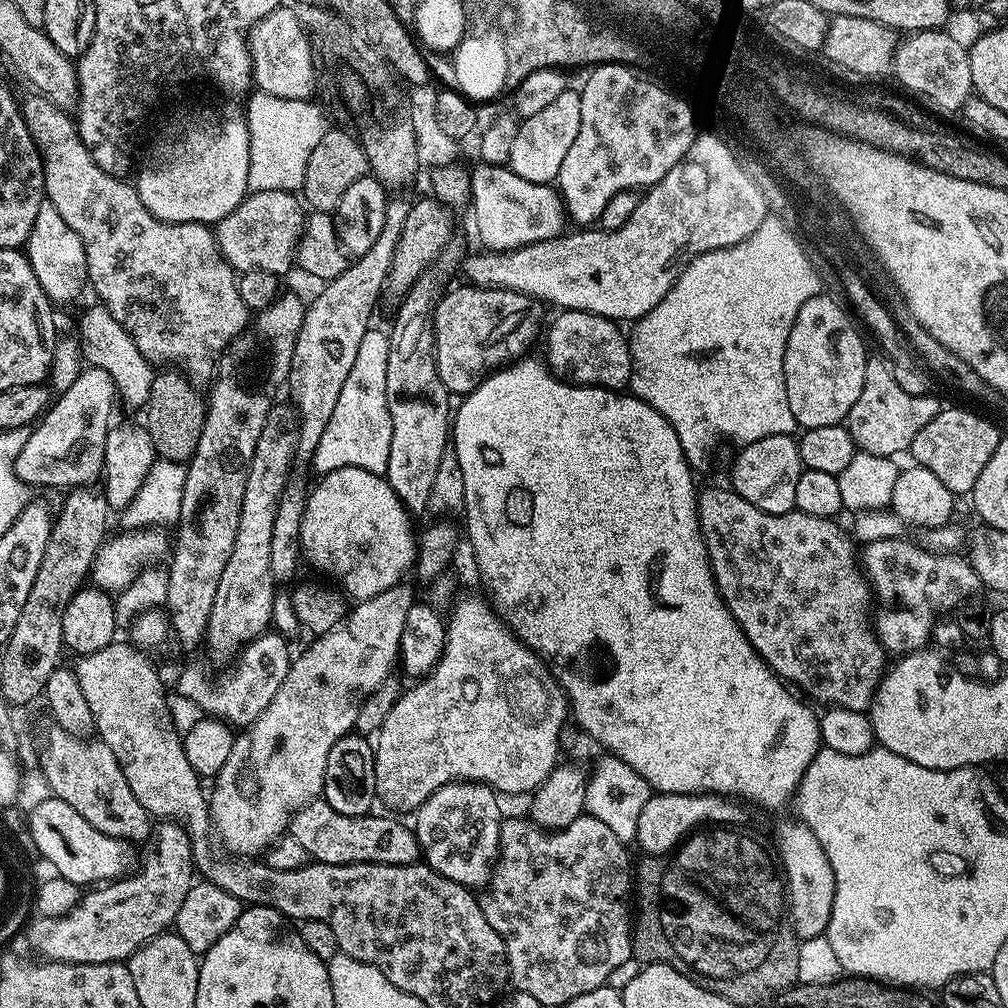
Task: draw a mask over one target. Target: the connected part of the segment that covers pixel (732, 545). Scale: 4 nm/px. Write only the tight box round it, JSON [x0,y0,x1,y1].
[696,487,886,712]

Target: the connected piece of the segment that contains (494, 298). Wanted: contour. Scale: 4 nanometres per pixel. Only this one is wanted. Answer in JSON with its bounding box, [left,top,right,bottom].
[432,282,540,396]

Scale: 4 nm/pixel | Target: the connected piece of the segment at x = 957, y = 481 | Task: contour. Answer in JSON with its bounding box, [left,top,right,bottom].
[910,407,1002,494]

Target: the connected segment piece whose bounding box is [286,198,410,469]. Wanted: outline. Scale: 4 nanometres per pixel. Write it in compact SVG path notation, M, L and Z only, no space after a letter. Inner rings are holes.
M389 199L386 222L382 226L382 234L378 234L374 241L374 246L370 246L366 254L355 257L348 268L338 274L338 278L327 281L321 287L324 289L312 301L307 301L302 330L298 330L298 342L294 346L286 385L287 391L292 391L291 403L300 415L295 462L297 469L307 469L311 465L314 450L318 448L318 441L326 430L326 422L330 422L330 414L334 414L338 394L342 394L342 385L346 383L346 377L354 366L354 358L358 358L362 334L370 330L368 319L376 308L380 291L385 291L394 250L398 246L398 238L402 238L402 226L406 226L409 207L409 201Z

